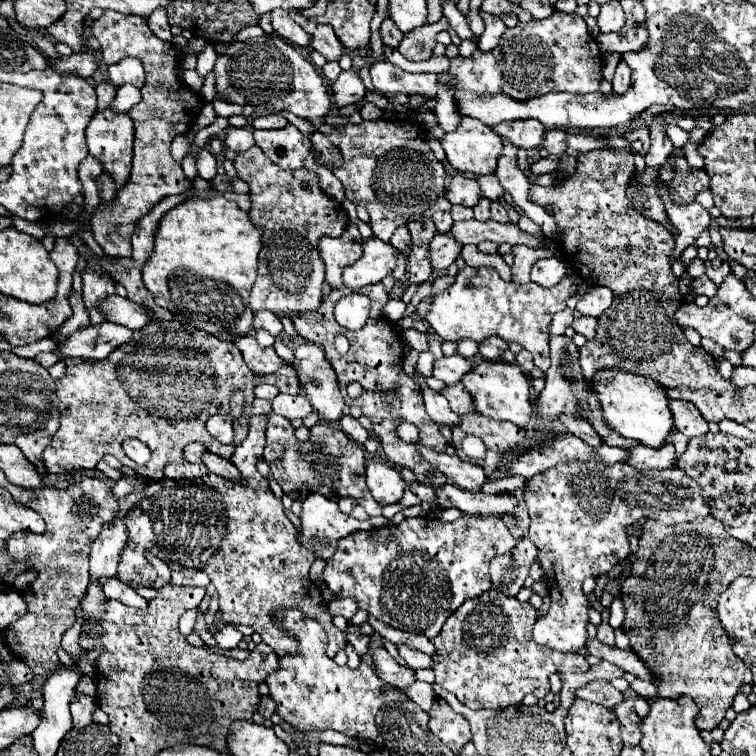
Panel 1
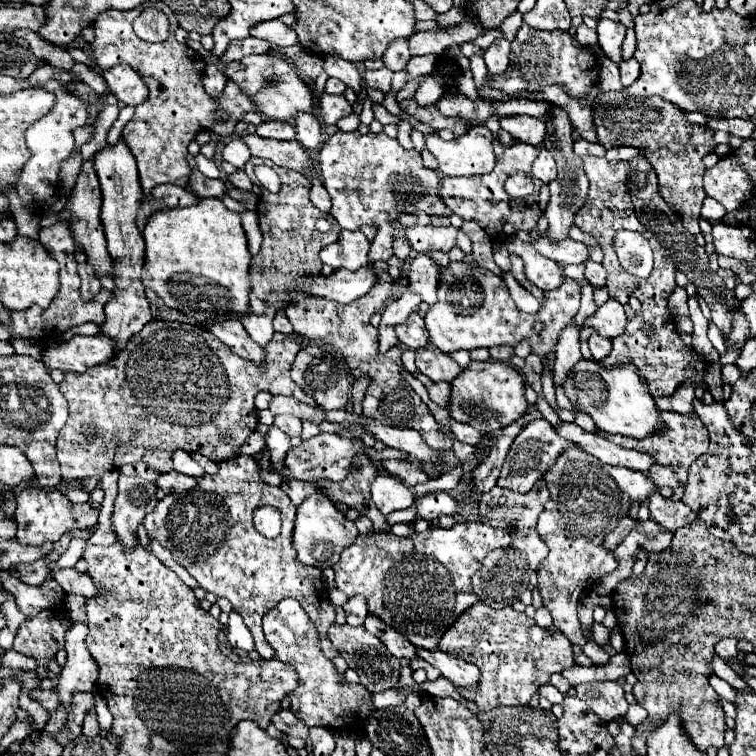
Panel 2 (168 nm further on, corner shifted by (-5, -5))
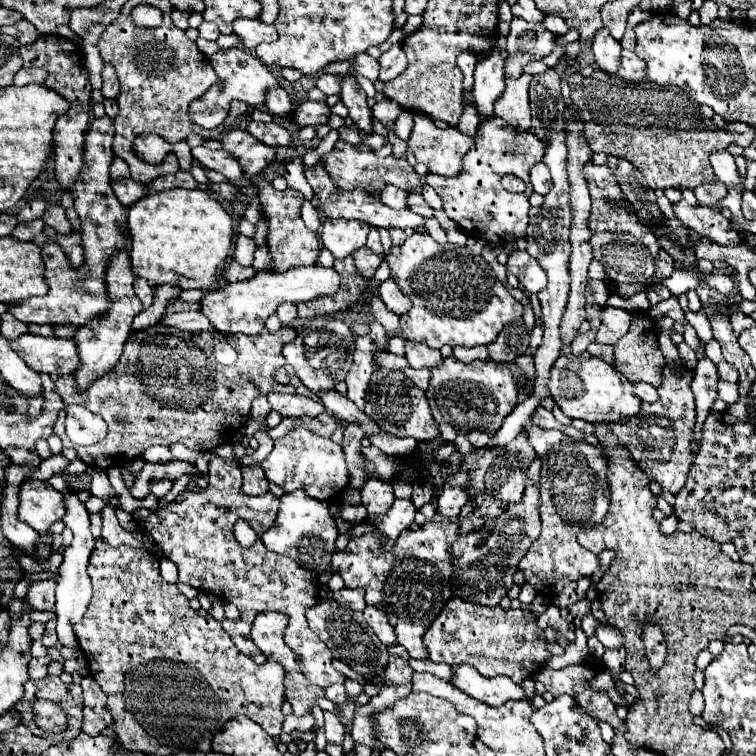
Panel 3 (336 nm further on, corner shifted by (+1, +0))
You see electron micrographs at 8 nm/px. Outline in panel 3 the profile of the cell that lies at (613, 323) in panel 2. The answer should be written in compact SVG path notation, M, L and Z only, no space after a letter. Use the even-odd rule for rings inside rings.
M607 306L601 312L601 328L597 330L597 342L615 346L619 342L619 338L629 332L629 326L631 326L629 312L621 310L621 308Z

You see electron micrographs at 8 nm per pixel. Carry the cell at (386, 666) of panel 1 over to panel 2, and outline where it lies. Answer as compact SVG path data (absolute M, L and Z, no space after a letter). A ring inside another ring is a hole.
M347 623L345 625L333 625L329 629L329 639L337 647L341 657L345 657L347 665L359 673L361 685L365 689L369 689L371 693L379 693L379 691L385 691L387 687L397 685L399 669L401 669L399 661L393 659L391 655L387 655L387 647L375 635L371 635L363 625L359 625L359 627L353 627Z

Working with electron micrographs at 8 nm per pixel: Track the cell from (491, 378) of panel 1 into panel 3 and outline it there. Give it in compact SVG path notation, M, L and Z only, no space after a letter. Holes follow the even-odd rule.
M449 356L439 366L431 368L431 382L425 398L433 410L441 438L445 442L455 442L459 434L469 434L473 430L481 430L493 436L495 430L499 430L503 424L503 418L517 406L517 386L507 364L493 360L475 360L465 364L455 356Z

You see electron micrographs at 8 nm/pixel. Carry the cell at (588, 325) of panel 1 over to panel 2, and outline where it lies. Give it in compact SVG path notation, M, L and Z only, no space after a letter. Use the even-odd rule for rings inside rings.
M591 333L591 337L587 339L587 343L589 343L589 349L593 353L593 359L597 359L597 361L603 359L603 357L607 357L609 351L611 351L611 341L601 339L597 333Z

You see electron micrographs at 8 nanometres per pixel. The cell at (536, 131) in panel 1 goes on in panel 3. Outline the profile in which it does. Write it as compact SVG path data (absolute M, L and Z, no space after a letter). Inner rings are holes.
M521 74L519 78L505 76L505 92L495 102L495 116L509 122L515 130L531 128L531 110L529 110L529 74Z

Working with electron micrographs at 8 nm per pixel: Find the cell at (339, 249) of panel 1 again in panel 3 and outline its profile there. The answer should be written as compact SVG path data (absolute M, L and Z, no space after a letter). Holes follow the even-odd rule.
M323 220L321 242L337 258L345 258L357 248L365 246L371 226L359 220Z

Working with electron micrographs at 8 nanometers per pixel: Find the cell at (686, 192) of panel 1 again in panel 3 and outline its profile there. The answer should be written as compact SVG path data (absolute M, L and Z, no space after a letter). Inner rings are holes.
M593 70L589 78L573 88L571 100L583 118L583 136L591 150L595 154L605 152L625 158L643 174L651 190L693 190L704 182L716 183L718 179L709 166L709 154L725 150L729 144L749 146L745 142L751 142L747 140L751 138L751 126L727 124L725 128L717 128L713 120L703 118L699 104L689 94L671 84L625 82L615 74Z

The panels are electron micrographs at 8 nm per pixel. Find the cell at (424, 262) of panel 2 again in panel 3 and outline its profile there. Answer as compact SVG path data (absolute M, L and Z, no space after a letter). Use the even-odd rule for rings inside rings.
M391 278L379 286L379 296L385 302L387 310L395 312L397 316L407 314L407 310L411 308L411 300L405 298L405 294L397 288L397 284Z

